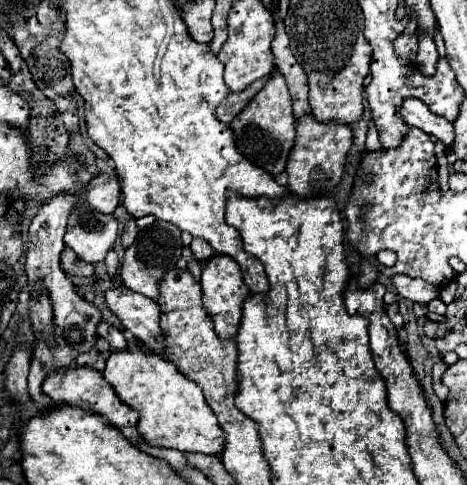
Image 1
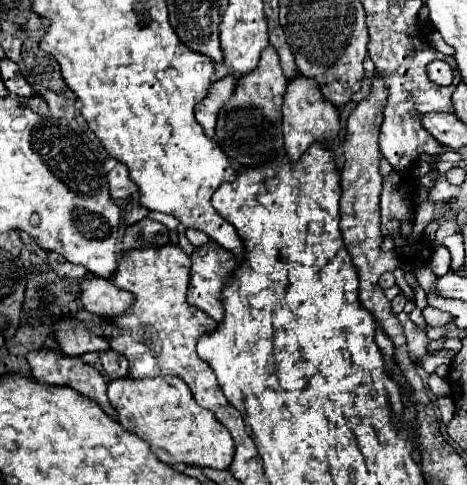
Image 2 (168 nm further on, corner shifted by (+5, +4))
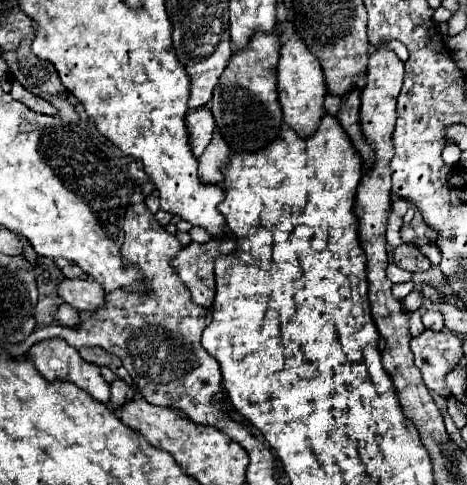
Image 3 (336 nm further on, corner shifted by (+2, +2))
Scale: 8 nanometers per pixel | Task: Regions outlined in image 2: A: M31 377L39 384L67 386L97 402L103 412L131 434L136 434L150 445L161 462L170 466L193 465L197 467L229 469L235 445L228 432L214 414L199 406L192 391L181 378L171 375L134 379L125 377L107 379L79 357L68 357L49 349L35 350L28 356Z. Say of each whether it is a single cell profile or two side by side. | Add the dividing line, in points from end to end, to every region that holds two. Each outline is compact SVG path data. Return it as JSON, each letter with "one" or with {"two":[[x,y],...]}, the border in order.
{"A":{"two":[[108,380],[106,382],[106,396],[115,410],[117,420]]}}

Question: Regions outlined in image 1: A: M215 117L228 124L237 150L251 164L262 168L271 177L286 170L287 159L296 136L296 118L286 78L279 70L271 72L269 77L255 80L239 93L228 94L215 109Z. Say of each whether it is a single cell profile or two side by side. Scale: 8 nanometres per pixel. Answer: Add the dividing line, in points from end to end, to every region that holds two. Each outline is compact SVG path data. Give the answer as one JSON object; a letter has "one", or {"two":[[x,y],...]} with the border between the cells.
{"A":{"two":[[269,77],[265,85],[254,94],[228,125]]}}

